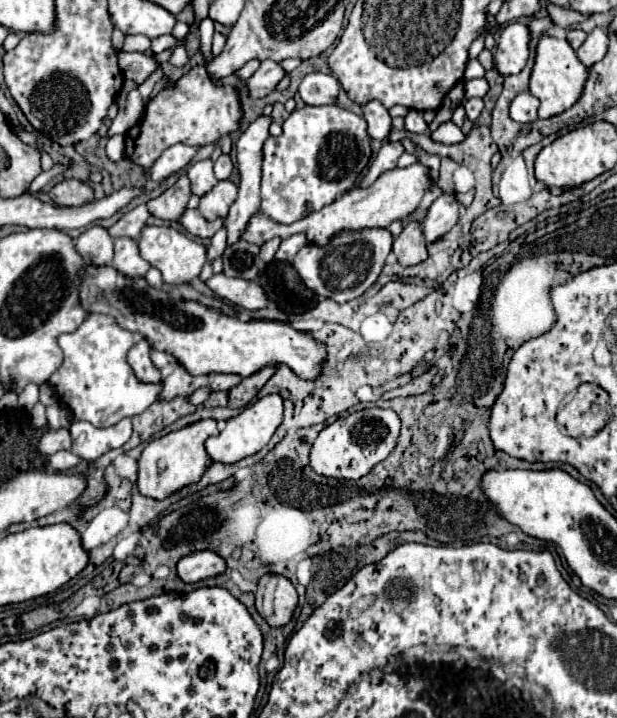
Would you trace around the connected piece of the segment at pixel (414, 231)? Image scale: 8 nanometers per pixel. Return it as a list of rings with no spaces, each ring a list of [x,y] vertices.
[[[411,221],[403,227],[401,235],[393,241],[393,253],[403,267],[417,265],[427,259],[425,237],[423,237],[421,225],[417,221]]]

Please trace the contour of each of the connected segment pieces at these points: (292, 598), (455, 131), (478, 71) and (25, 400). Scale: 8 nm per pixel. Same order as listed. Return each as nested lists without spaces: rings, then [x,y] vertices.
[[[277,577],[277,589],[275,589],[275,607],[273,615],[267,617],[267,623],[271,627],[281,627],[291,621],[291,615],[297,607],[297,591],[293,583],[287,577]]]
[[[447,121],[447,123],[439,125],[435,131],[431,131],[431,139],[437,143],[443,143],[443,145],[455,145],[455,143],[461,143],[465,139],[465,135],[453,121]]]
[[[478,59],[469,60],[464,73],[463,80],[467,82],[474,78],[481,78],[485,76],[485,73],[486,71],[479,63]]]
[[[27,385],[25,389],[23,389],[23,393],[19,395],[19,407],[23,407],[23,409],[31,409],[35,403],[39,401],[39,387],[37,385]]]

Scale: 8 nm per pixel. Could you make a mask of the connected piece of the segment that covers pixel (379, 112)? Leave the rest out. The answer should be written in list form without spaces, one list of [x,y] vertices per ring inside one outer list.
[[[371,101],[363,105],[363,117],[369,125],[369,135],[371,139],[385,141],[391,131],[391,115],[389,111],[381,105],[381,101]]]

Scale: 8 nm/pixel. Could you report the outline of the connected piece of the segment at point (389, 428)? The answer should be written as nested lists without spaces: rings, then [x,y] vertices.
[[[365,409],[347,417],[337,419],[327,425],[315,439],[311,449],[311,467],[315,473],[335,479],[361,479],[367,475],[379,461],[383,461],[393,447],[401,431],[401,421],[391,409]]]

